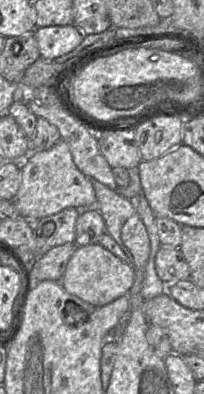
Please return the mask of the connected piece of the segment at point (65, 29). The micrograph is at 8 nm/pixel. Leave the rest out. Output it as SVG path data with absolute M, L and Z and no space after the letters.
M74 24L35 28L34 37L38 43L40 58L52 60L68 54L83 40L85 34Z

